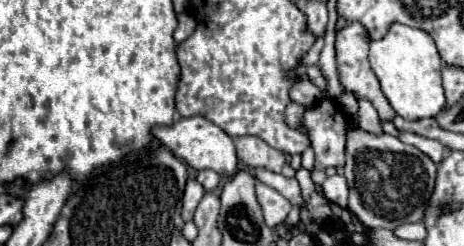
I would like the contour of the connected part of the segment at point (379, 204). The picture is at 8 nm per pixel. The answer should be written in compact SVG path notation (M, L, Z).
M354 121L348 133L346 145L346 165L344 175L350 189L348 209L358 217L358 221L368 229L390 229L404 223L418 223L428 207L428 197L432 197L436 181L436 165L428 155L412 145L402 143L392 135L372 135L358 127Z

